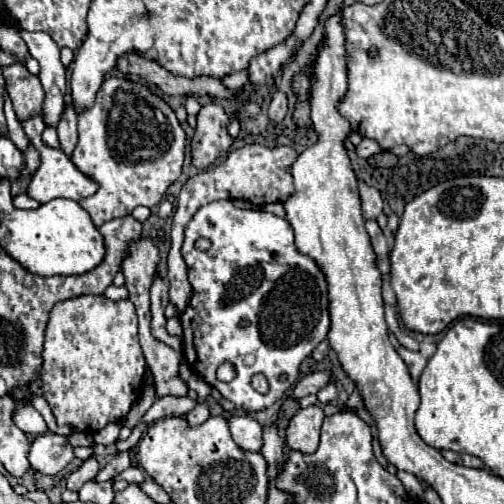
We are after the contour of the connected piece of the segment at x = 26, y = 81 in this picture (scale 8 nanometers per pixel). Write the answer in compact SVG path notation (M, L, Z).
M22 63L4 67L2 75L6 79L6 89L18 119L24 121L32 115L38 115L42 111L44 101L44 89L40 79L32 75Z

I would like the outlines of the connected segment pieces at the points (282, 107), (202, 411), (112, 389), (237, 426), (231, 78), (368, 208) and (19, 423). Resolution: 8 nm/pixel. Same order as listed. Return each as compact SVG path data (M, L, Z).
M276 91L272 95L272 101L270 101L270 109L268 109L268 117L274 121L274 123L280 123L288 113L288 97L286 93L282 91Z
M198 401L196 407L186 415L186 419L188 419L190 425L202 425L208 417L210 417L210 409L208 409L206 401Z
M82 295L56 303L50 311L50 321L46 327L44 351L42 351L42 395L48 401L56 423L70 425L74 431L94 435L110 423L120 423L130 411L132 403L140 397L146 361L138 343L138 321L132 301L120 299L110 301L102 295Z
M234 413L228 421L232 439L246 451L260 451L262 447L262 425L248 413Z
M244 69L244 71L238 71L238 73L234 73L234 75L226 75L226 77L222 79L222 83L224 83L226 87L242 87L242 85L248 83L248 75L250 75L250 71Z
M358 181L358 191L362 199L362 215L364 219L376 219L382 213L382 197L378 189L368 187L364 181Z
M18 405L16 413L14 413L14 423L26 435L42 435L42 433L48 431L42 415L32 405Z

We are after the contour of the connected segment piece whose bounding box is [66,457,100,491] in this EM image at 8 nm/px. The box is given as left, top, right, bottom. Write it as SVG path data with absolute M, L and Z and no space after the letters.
M94 457L86 459L86 461L66 479L66 481L68 481L68 489L70 489L70 491L80 491L80 487L82 487L86 481L92 481L98 471L100 471L98 461L96 461Z

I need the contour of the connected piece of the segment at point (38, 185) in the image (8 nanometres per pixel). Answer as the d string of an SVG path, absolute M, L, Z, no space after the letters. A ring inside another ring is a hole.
M42 147L38 149L42 157L42 165L32 175L28 185L28 195L40 203L48 203L50 199L72 199L80 201L98 191L98 183L78 171L72 159L62 149Z

